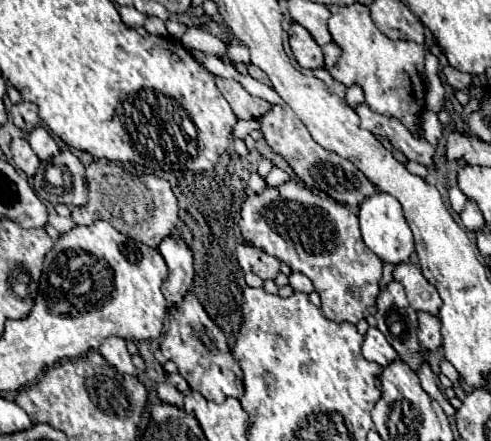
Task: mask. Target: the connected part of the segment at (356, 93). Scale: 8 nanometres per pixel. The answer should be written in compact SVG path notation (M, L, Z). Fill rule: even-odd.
M351 85L351 89L347 89L345 101L347 101L351 107L357 107L359 103L363 103L363 89L361 89L359 85Z

